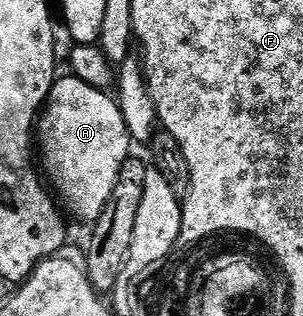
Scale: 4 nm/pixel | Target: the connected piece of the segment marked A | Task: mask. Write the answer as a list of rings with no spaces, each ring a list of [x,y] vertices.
[[[71,74],[53,82],[41,111],[36,130],[38,158],[44,161],[43,173],[52,181],[51,189],[65,207],[69,206],[85,224],[96,221],[114,192],[122,164],[130,157],[134,139],[121,114],[119,103],[107,91],[98,90]]]

